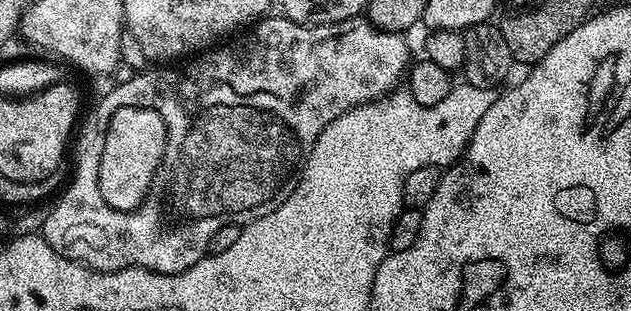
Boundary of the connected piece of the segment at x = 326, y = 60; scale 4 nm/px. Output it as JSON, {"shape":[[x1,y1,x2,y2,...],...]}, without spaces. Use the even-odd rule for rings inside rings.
{"shape":[[285,16,270,17,263,17,253,27,255,30,251,34,246,34,243,38,236,39,231,46,219,45,217,48,211,49,209,52,199,53,197,56,191,57,185,64,178,64,173,68,147,68,141,72,134,72,130,79,121,79,117,83,119,86,112,87,87,112,86,119,84,119,84,114,80,122,80,129,76,134,76,142,78,138,78,167,74,170,74,179,71,180,70,187,67,188,66,186,57,195,57,198,59,197,58,203,51,208,50,215,43,220,42,230,40,229,41,237,46,239,46,242,56,253,73,262,81,262,82,265,89,266,91,270,121,272,137,268,151,270,157,274,179,274,184,272,189,266,195,266,200,259,207,257,212,236,216,232,220,232,220,228,228,225,241,227,245,223,256,221,260,216,268,216,276,208,280,208,280,204,284,204,284,200,288,200,288,196,297,186,300,167,303,165,304,159,309,155,314,141,318,139,325,126,332,120,336,120,336,116,340,116,345,110,350,110,353,106,360,106,363,102,373,102,376,98,389,95,399,85,398,77,401,79,407,73,412,62,410,50,406,47,405,37,402,34,378,30,369,20,362,16,349,18,336,24,324,24,323,26,301,26,299,22,294,22,291,18],[121,106,139,106,144,109,154,109,160,114,166,125,166,147,163,150,160,167,162,186,159,186,159,184,152,185,142,203,130,211,118,211,116,208,109,207,104,202,104,197,100,194,100,188,98,187,98,169,100,168,101,152,104,151,105,132,109,126,109,120,112,119,112,114,117,109,120,109],[256,150,266,150,266,166,264,168,260,168,260,164,256,164,256,160,254,160]]}

